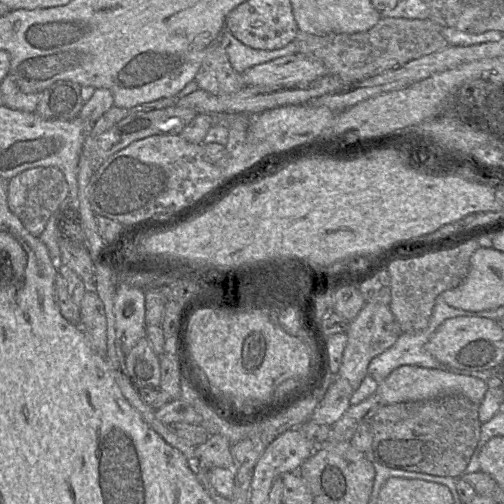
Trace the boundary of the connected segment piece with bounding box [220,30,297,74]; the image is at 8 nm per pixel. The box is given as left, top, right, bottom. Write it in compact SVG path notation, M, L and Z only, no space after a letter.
M225 30L221 36L220 44L222 48L225 48L231 66L239 74L244 73L244 71L253 66L266 63L282 56L297 53L295 41L292 41L280 49L259 50L243 44L227 30Z

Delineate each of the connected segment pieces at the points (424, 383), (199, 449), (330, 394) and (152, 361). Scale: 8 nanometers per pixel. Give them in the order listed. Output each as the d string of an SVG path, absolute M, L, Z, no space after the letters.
M404 365L395 369L383 382L377 393L385 405L434 399L446 395L461 395L480 405L488 391L487 383L477 377L457 374L449 370Z
M220 434L210 435L205 443L195 447L195 455L203 468L235 469L231 446L232 444L225 436Z
M335 377L309 421L317 425L333 426L351 406L351 397L354 392L348 380Z
M145 336L125 355L131 382L138 388L160 388L159 356Z

